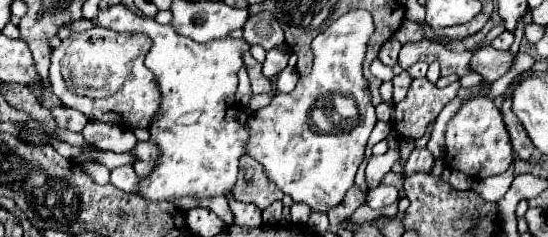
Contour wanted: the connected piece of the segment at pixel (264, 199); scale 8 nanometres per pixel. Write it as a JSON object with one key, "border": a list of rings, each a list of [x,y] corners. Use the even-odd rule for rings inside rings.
{"border":[[[247,153],[240,159],[239,169],[240,174],[236,182],[236,190],[234,190],[236,200],[254,202],[256,206],[260,206],[264,210],[274,200],[280,200],[284,196],[284,192],[280,192],[280,188],[276,188],[276,184],[272,184],[272,180],[268,180],[268,176],[264,176],[264,170],[260,168],[258,161]],[[247,168],[254,170],[254,176],[252,176],[250,182],[247,182],[244,178],[244,171]]]}

